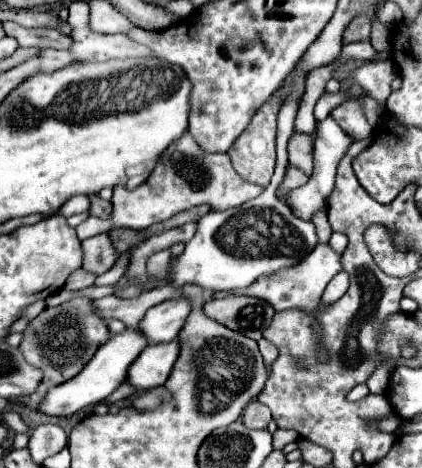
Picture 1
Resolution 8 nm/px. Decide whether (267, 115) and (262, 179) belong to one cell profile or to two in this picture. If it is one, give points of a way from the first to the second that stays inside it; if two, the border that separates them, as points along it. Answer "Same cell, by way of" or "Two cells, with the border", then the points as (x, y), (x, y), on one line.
Same cell, by way of (268, 152)

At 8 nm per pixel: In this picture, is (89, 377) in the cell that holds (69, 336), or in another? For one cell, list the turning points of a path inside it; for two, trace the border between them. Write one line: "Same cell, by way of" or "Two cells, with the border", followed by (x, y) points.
Two cells, with the border (40, 401), (51, 387), (56, 387), (78, 375), (87, 366), (87, 363), (93, 359), (99, 347), (102, 347), (109, 339), (112, 339), (112, 336)

